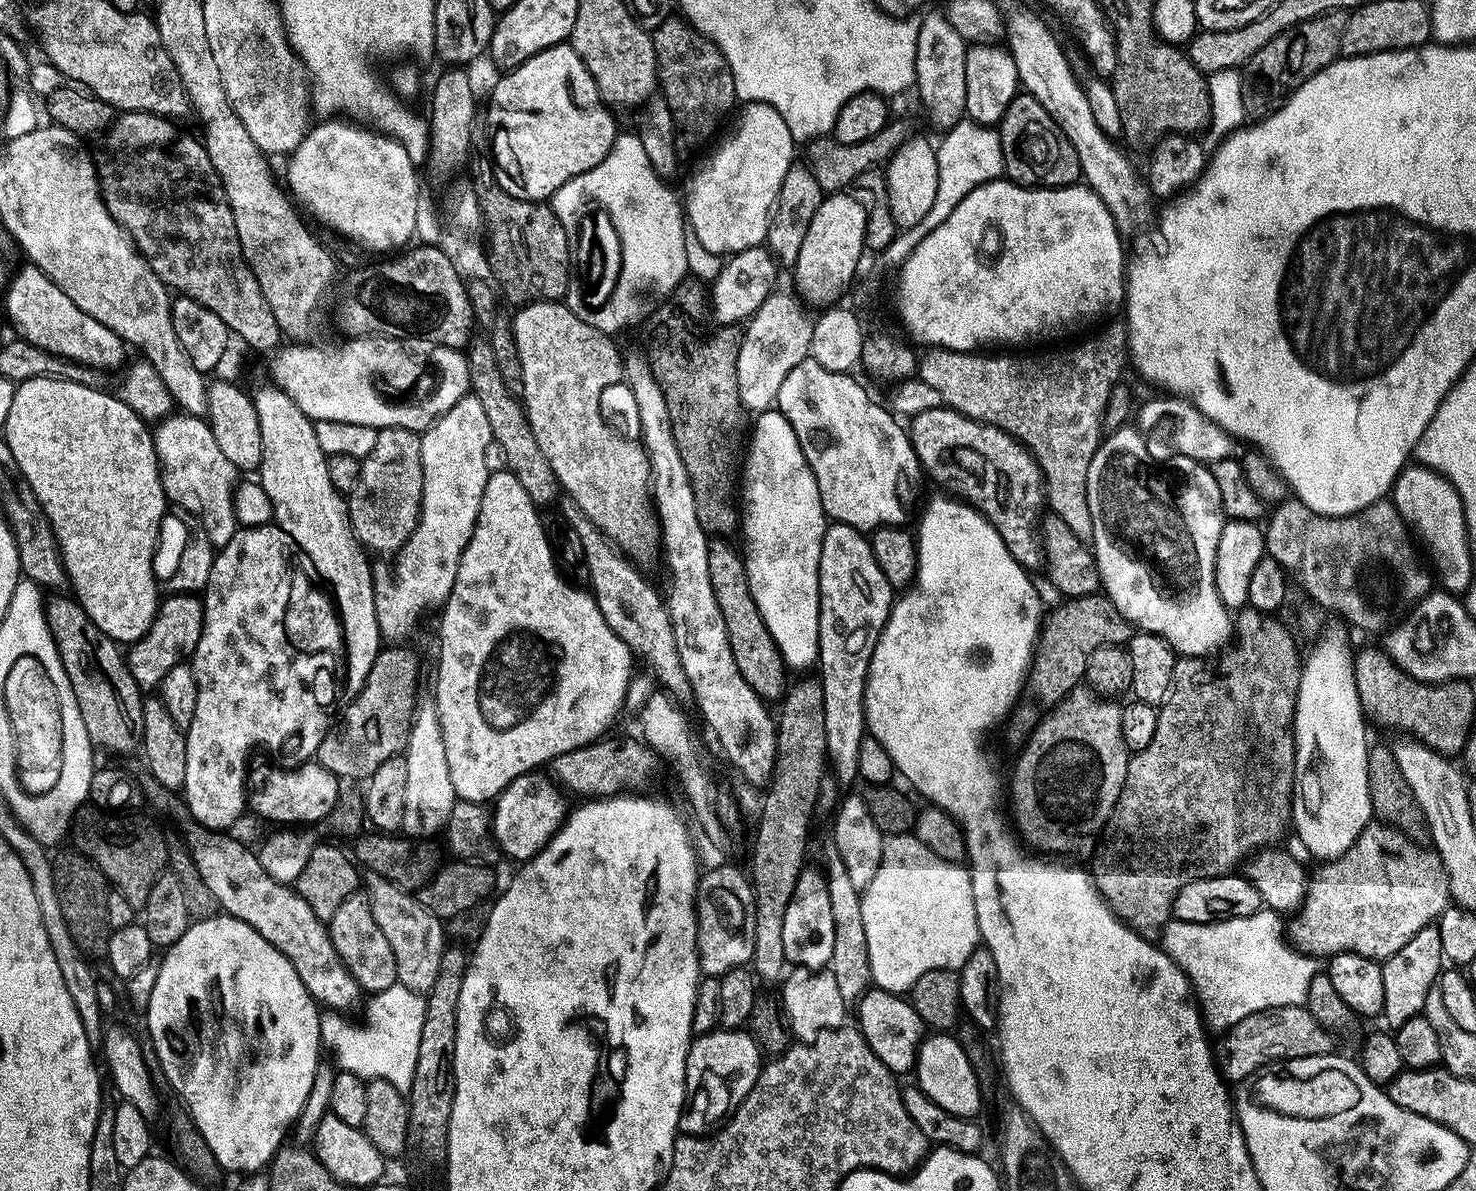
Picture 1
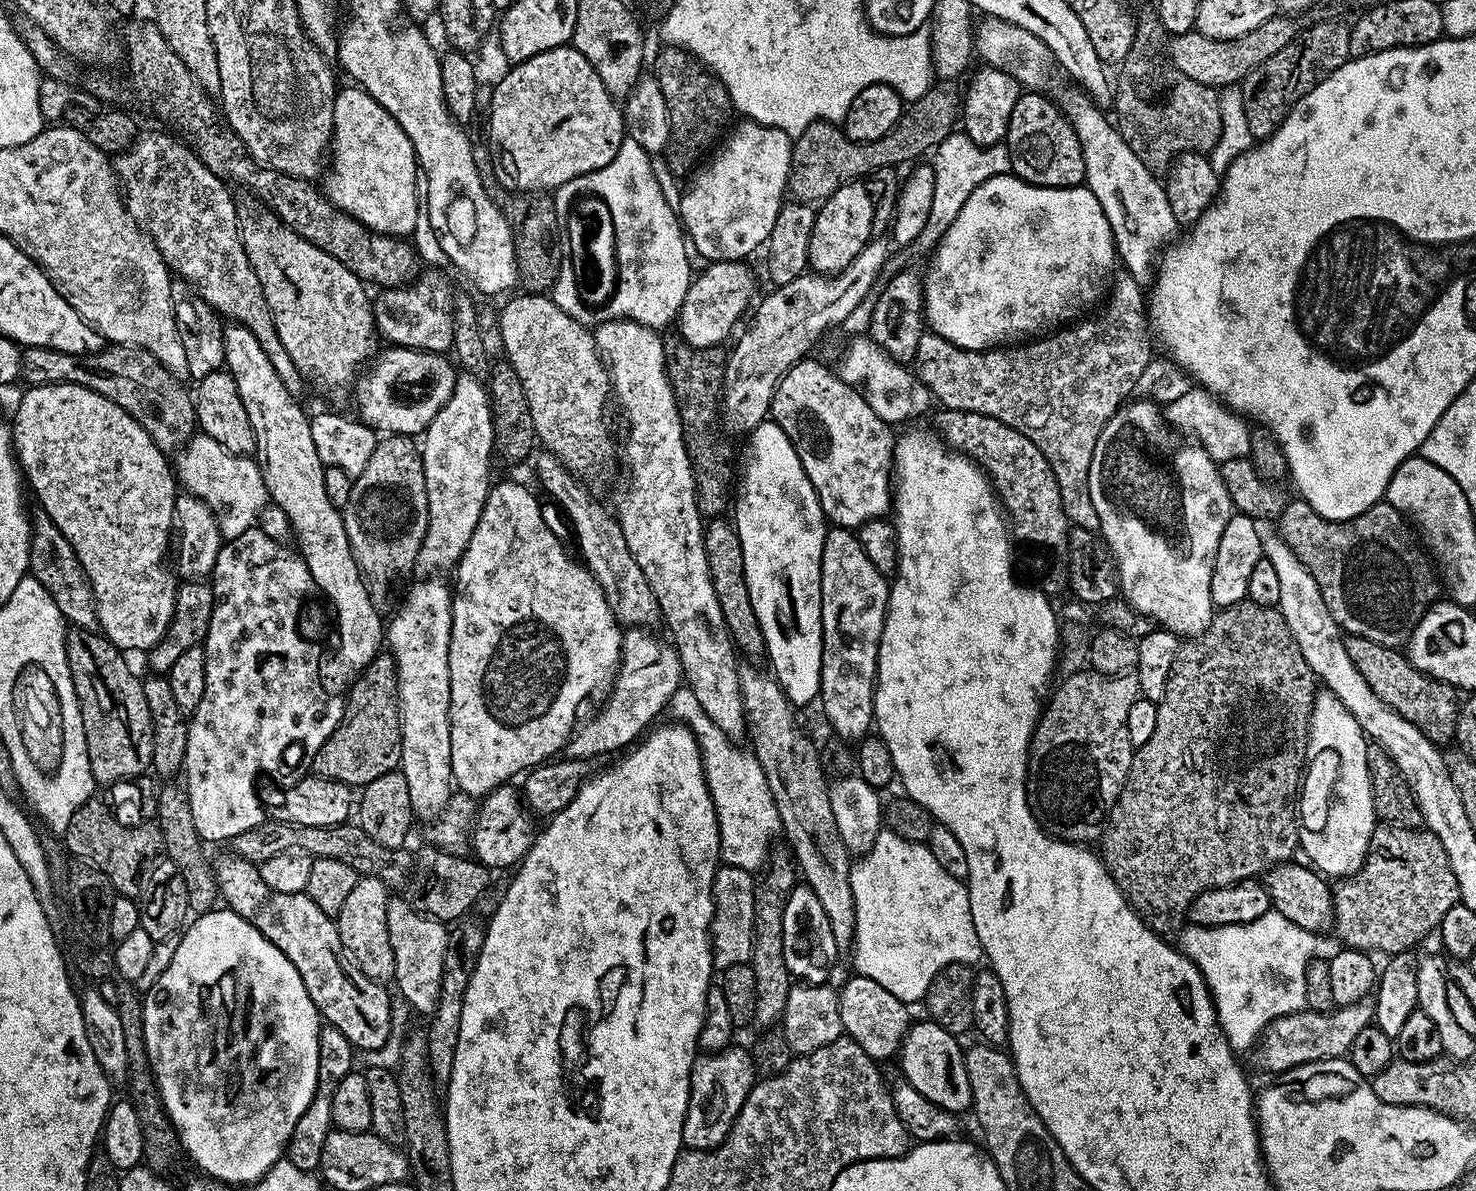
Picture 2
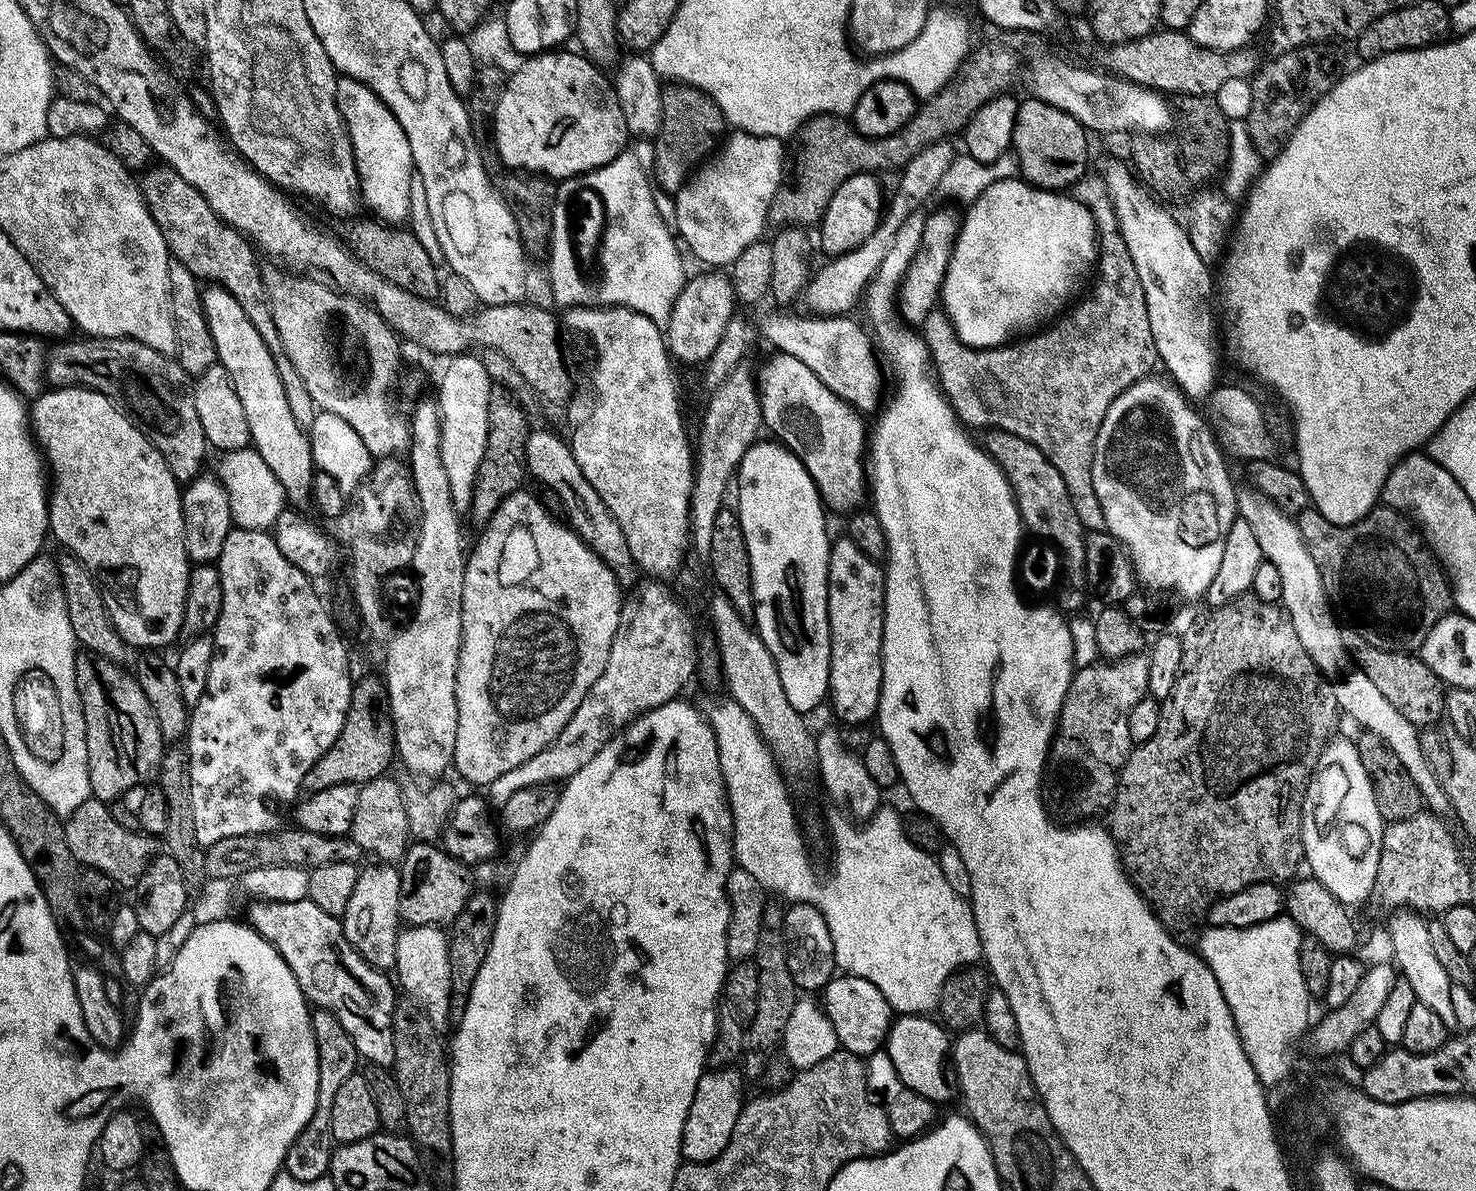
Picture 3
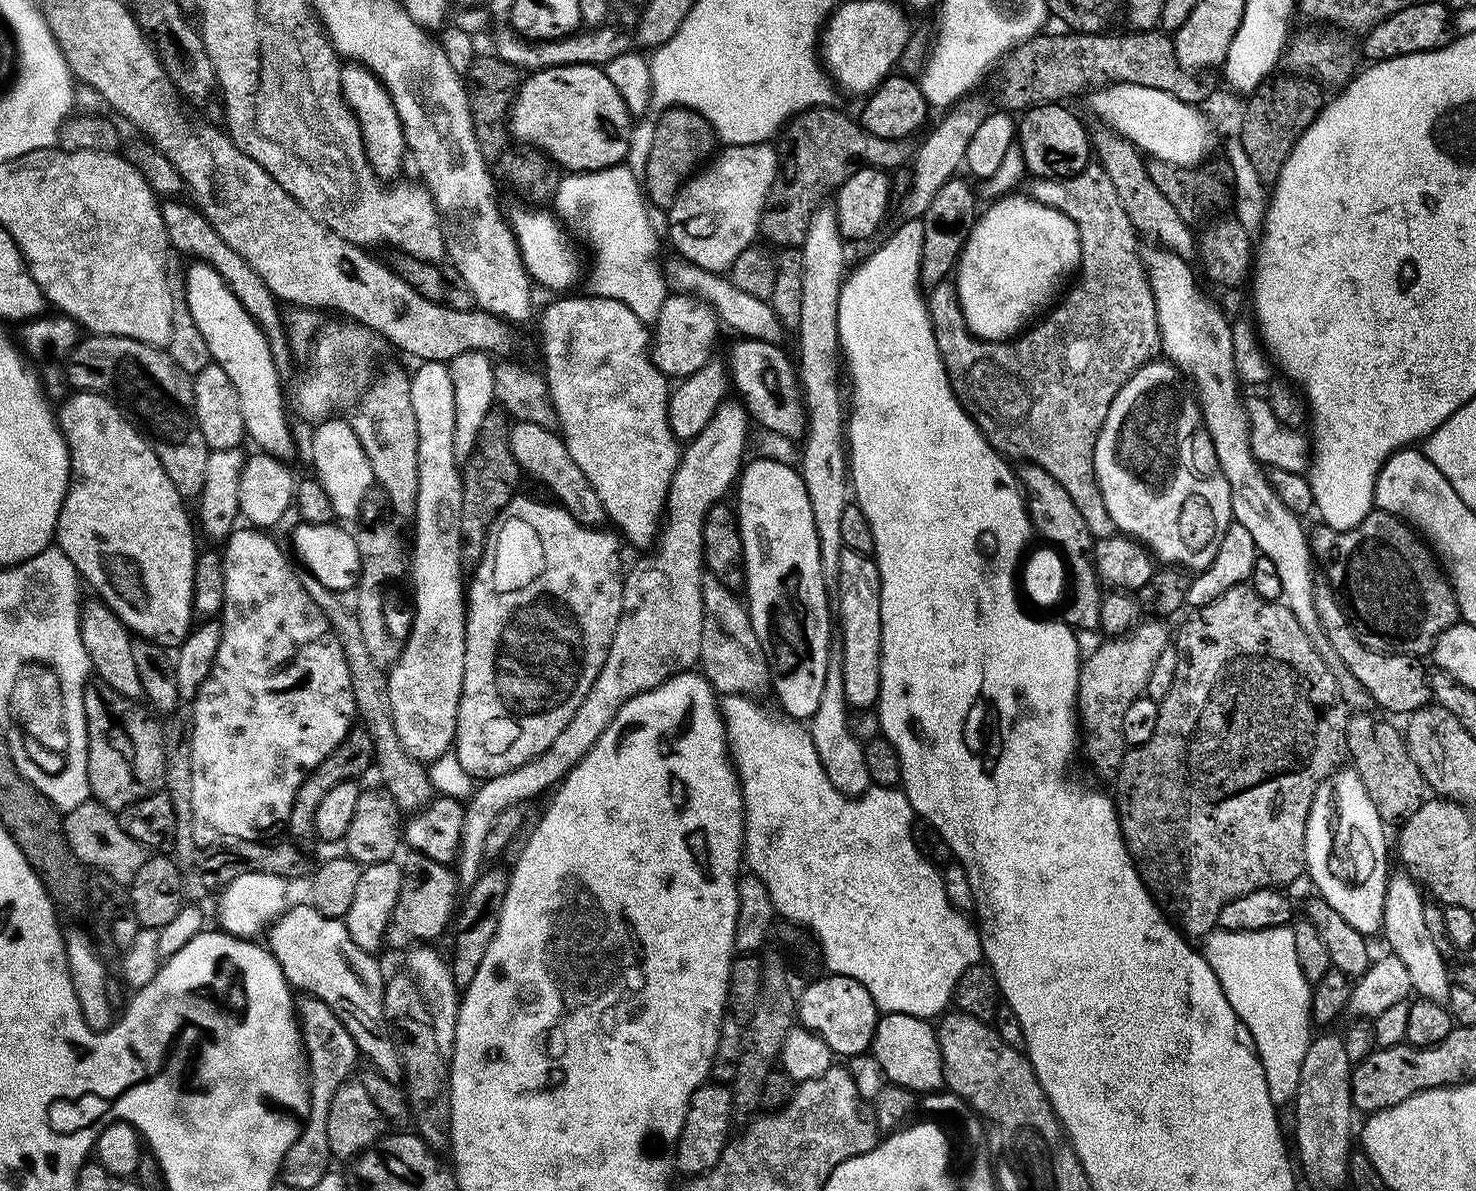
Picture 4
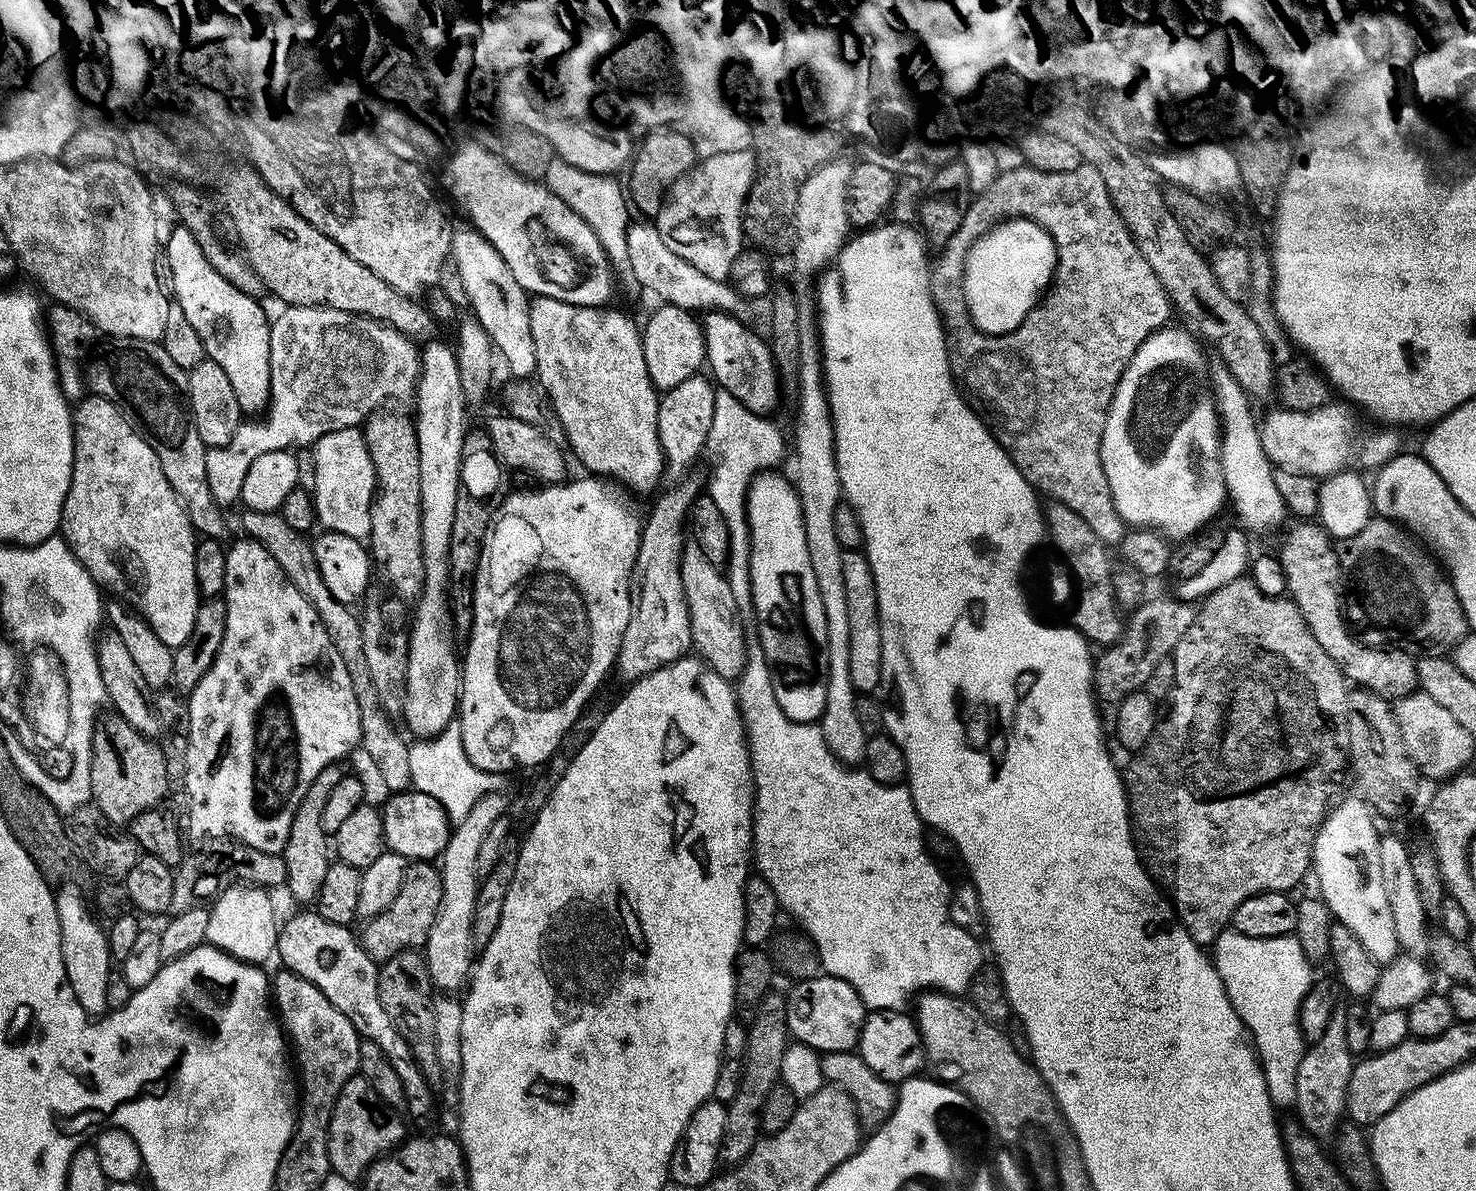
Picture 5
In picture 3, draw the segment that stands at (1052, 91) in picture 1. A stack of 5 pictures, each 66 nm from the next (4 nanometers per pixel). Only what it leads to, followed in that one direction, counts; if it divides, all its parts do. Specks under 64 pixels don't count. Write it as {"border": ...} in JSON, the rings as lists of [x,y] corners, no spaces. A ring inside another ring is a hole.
{"border":[[[1108,160],[1098,169],[1098,175],[1104,182],[1108,197],[1112,203],[1114,214],[1118,218],[1118,226],[1122,234],[1122,242],[1126,242],[1126,250],[1130,250],[1130,258],[1134,262],[1134,270],[1138,270],[1138,282],[1142,282],[1142,290],[1146,294],[1146,314],[1150,318],[1150,334],[1154,334],[1154,346],[1159,363],[1177,388],[1193,402],[1211,397],[1216,384],[1216,324],[1212,321],[1212,312],[1204,299],[1214,292],[1214,276],[1209,265],[1198,258],[1194,246],[1188,237],[1188,229],[1167,212],[1165,205],[1158,202],[1151,191],[1145,190],[1133,169],[1120,160]]]}

